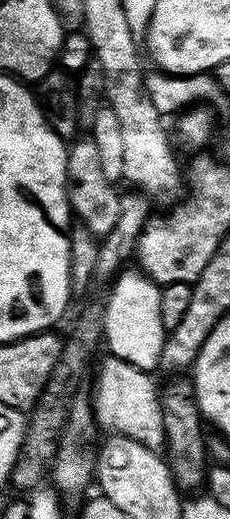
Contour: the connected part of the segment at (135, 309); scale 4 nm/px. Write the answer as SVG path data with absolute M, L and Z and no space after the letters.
M142 271L119 272L109 286L110 298L105 298L106 314L102 320L104 345L113 356L138 369L154 371L159 368L158 360L168 336L161 321L162 290Z

